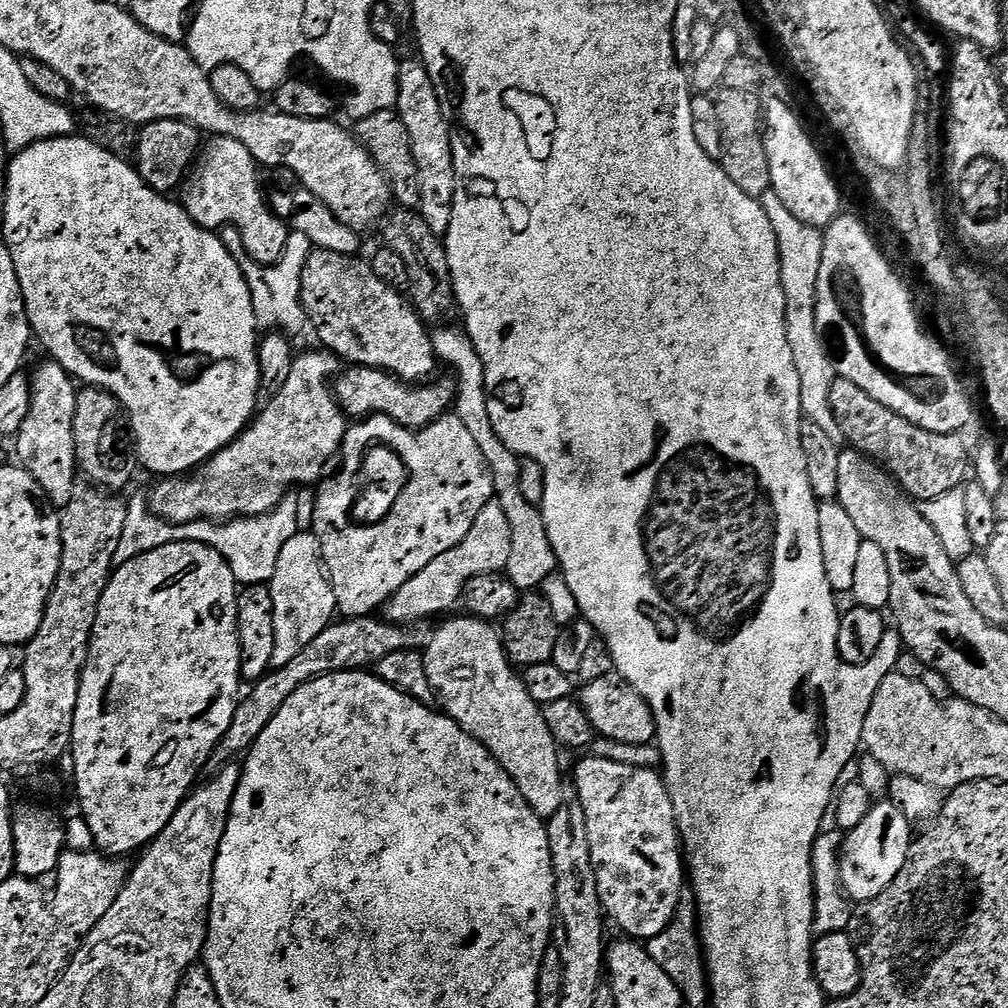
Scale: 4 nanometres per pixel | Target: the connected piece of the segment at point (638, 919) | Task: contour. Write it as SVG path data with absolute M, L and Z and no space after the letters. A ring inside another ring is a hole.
M593 754L586 755L585 760L580 760L576 764L576 796L580 799L580 808L584 811L584 822L582 818L582 828L586 837L592 846L592 859L596 865L597 892L600 895L600 904L606 913L607 919L617 924L621 928L625 937L631 938L637 942L647 942L653 940L666 926L673 920L677 912L681 911L680 895L684 892L684 880L686 884L686 864L680 861L680 852L682 856L682 837L680 834L680 825L676 823L676 811L672 805L672 799L668 793L668 785L659 771L651 768L635 768L630 765L620 765L618 762L608 761L601 756ZM616 856L624 856L616 864Z

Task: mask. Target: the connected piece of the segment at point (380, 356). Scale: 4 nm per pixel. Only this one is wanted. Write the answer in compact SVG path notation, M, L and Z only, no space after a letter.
M316 248L309 254L302 270L300 300L304 303L307 319L316 327L317 338L324 343L321 345L327 351L341 361L349 360L347 363L352 366L381 368L383 372L391 372L405 382L424 382L438 368L432 338L429 329L424 329L426 324L420 313L403 295L400 297L396 292L399 291L393 285L373 274L371 263L364 261L363 264L356 256L334 254L325 248Z

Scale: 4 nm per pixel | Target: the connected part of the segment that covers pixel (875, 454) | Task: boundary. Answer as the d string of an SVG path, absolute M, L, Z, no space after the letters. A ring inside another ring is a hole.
M839 378L830 386L830 410L834 410L845 441L857 453L887 470L905 493L917 496L917 501L933 500L947 492L955 492L965 483L964 475L970 472L970 448L964 445L963 435L922 430L922 426L870 398L862 386Z

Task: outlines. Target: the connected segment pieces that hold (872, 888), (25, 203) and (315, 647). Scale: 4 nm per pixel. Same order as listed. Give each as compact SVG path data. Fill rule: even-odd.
M895 802L873 803L872 809L847 833L844 849L840 852L840 884L844 892L852 900L867 902L878 898L894 878L906 866L908 857L914 847L912 828L909 817L905 816L903 808Z
M83 134L39 140L15 153L8 162L6 183L8 193L4 196L2 240L14 257L14 270L18 270L18 282L22 286L33 337L38 344L40 340L41 346L52 355L49 357L62 365L69 376L81 381L84 379L85 385L104 388L120 399L130 421L136 459L142 468L153 472L156 478L176 478L199 469L215 452L224 449L248 427L258 412L256 399L262 396L256 336L258 321L254 314L252 291L230 250L226 250L215 231L195 224L175 199L154 191L125 157L110 154L110 150L98 146Z
M360 614L357 620L337 619L329 624L326 630L322 630L322 634L318 634L318 638L314 638L314 642L306 646L306 650L301 650L292 661L286 662L286 666L272 668L261 680L255 681L249 687L252 689L249 692L247 689L237 703L234 718L230 722L230 730L226 730L226 734L208 757L207 771L215 774L225 764L231 764L237 758L243 757L258 738L258 734L266 730L274 714L278 714L282 702L286 702L286 698L290 698L290 694L294 694L298 686L331 672L371 669L382 658L386 658L386 654L394 654L394 650L420 650L425 647L426 632L420 629L422 627L409 626L404 622L389 624L383 618L375 620L376 618L372 614Z

